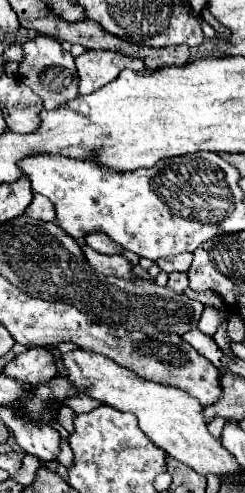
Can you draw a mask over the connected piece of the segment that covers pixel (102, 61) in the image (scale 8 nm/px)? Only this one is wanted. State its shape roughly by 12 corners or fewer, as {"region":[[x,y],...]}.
{"region":[[112,50],[76,58],[80,94],[92,94],[144,60]]}

